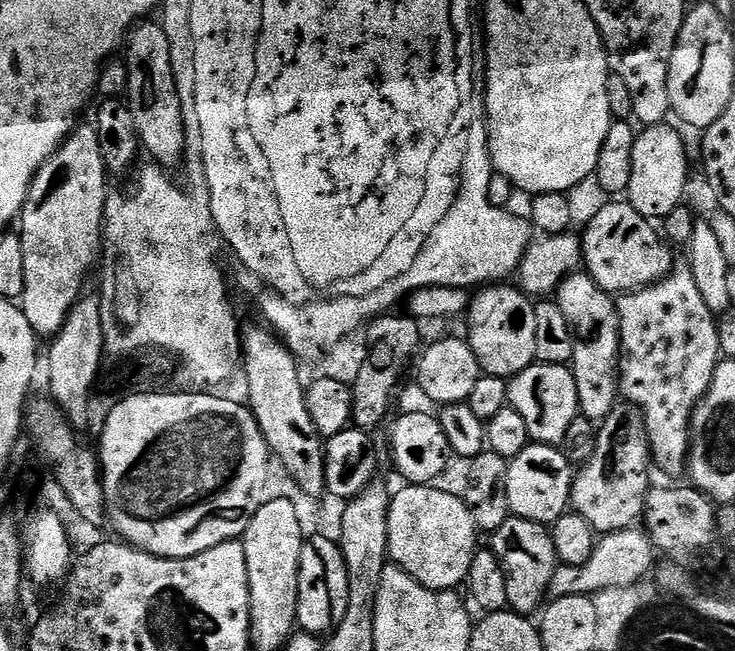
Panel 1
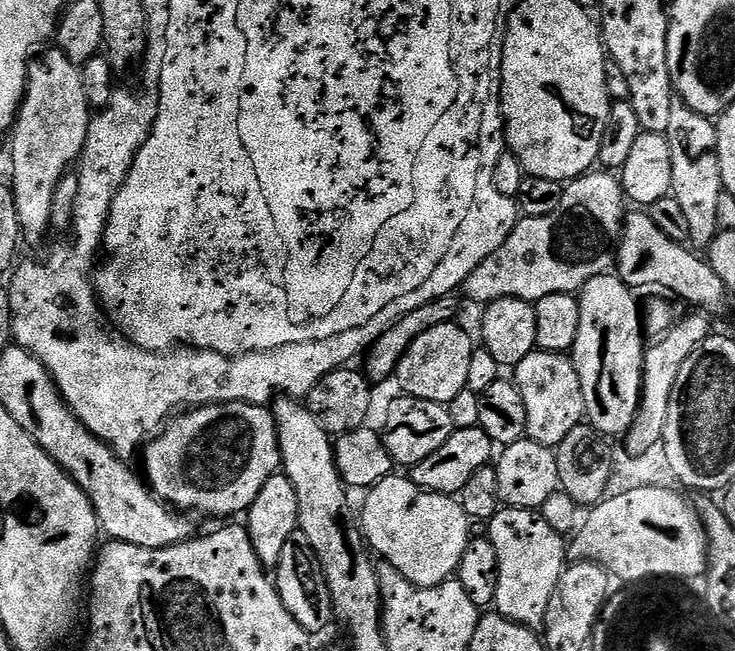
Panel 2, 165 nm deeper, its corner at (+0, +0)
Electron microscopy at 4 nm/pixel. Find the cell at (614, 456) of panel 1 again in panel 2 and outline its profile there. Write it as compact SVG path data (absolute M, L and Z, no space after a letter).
M703 310L689 311L689 316L681 315L676 325L664 336L647 345L644 353L644 381L640 391L640 409L636 411L634 422L626 433L627 439L632 439L630 448L636 456L640 456L653 446L654 443L664 438L664 427L670 410L670 394L674 394L674 382L678 373L682 371L682 365L706 338L713 335L713 317Z

